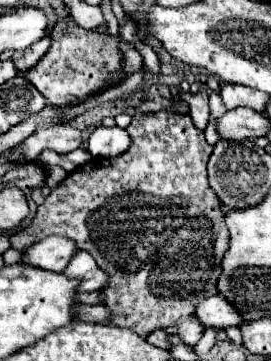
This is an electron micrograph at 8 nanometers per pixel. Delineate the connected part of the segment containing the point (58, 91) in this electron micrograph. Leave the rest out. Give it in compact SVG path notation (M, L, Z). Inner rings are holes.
M71 17L59 19L51 31L51 47L29 71L23 71L25 79L37 87L37 91L51 105L67 105L75 99L83 99L97 89L103 89L109 75L121 75L121 55L119 55L119 37L109 37L105 33L95 33L81 29Z

